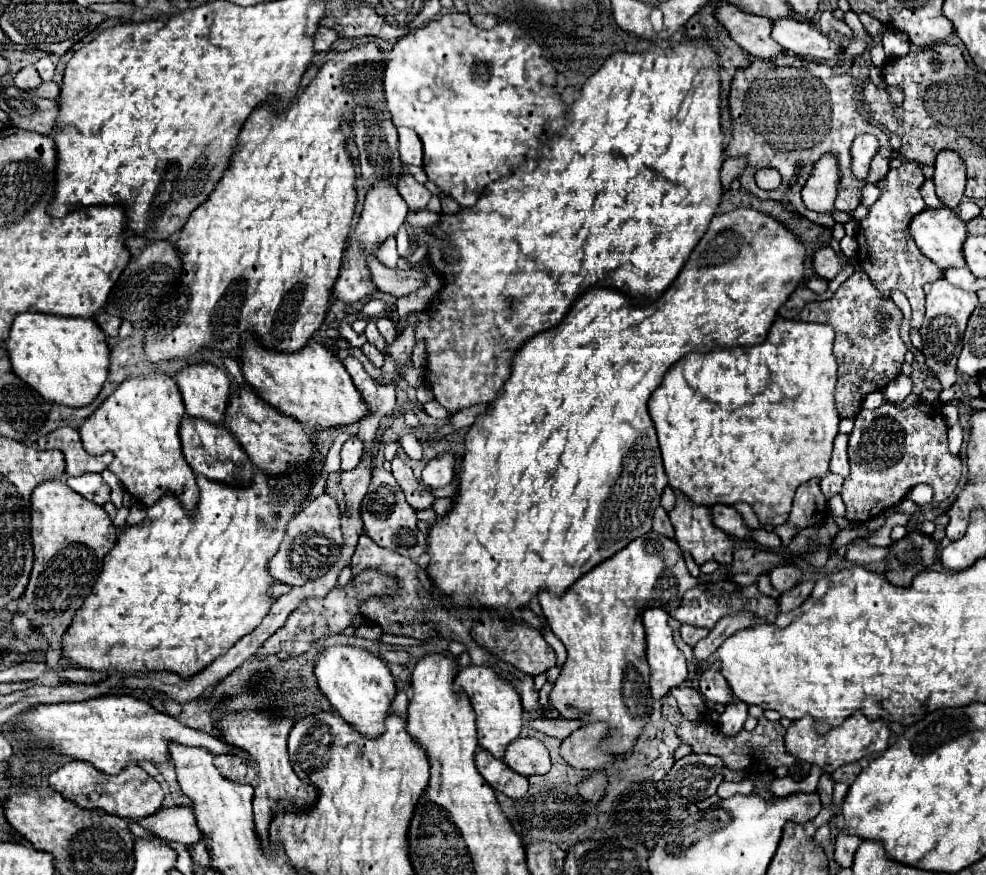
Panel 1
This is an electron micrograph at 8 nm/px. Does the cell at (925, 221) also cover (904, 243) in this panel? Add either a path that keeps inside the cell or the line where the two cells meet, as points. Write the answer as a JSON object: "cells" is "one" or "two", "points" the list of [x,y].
{"cells":"two","points":[[927,207],[923,212],[912,218],[910,232],[922,254],[933,260],[934,264],[938,265],[938,268],[941,268],[943,271]]}

